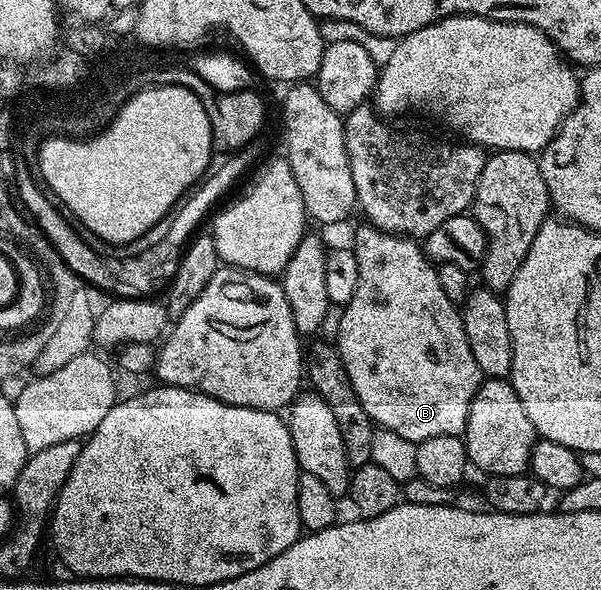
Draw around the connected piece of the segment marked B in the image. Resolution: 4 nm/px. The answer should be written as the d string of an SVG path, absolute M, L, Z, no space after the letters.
M363 224L355 232L352 249L356 256L356 264L360 267L360 277L356 280L356 293L352 295L352 300L348 300L342 307L336 345L340 360L344 364L344 372L348 372L348 380L352 380L352 388L356 392L360 404L364 404L364 412L368 412L375 427L396 432L397 435L414 443L423 442L432 436L465 435L470 405L476 392L482 387L484 375L480 372L480 368L476 368L476 359L472 357L472 348L468 348L468 336L464 332L459 307L452 300L448 300L444 288L440 288L440 276L435 263L427 258L425 249L415 239L407 238L401 234L389 234L383 230L377 230L375 226L369 224Z

